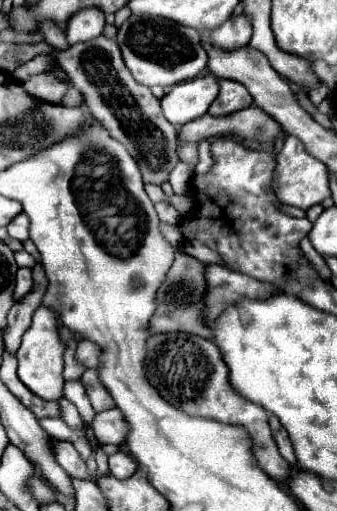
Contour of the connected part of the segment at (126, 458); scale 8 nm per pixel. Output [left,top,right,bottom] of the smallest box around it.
[109,450,137,478]

